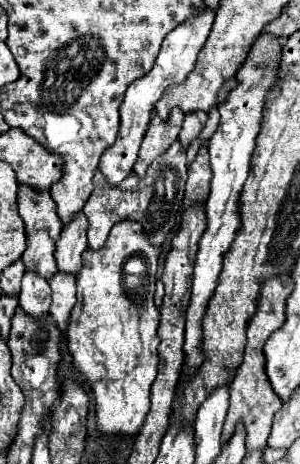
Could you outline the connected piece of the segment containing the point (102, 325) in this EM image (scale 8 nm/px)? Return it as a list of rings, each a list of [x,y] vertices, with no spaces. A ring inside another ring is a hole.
[[[125,219],[113,225],[101,249],[85,249],[81,273],[77,273],[77,303],[67,327],[69,351],[73,365],[89,381],[97,403],[97,427],[107,437],[137,433],[149,411],[151,383],[159,365],[159,309],[153,303],[159,255],[161,247],[153,247],[143,235],[143,225]],[[129,257],[139,257],[147,263],[145,283],[137,289],[127,289],[125,285],[123,265]]]

